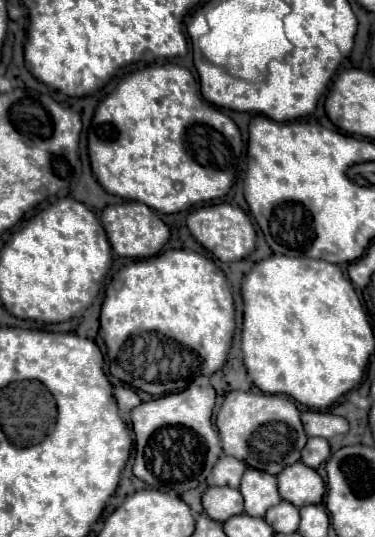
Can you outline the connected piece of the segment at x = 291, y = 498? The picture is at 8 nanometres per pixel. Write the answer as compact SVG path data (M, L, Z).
M291 464L279 476L279 494L283 500L295 504L297 508L305 504L319 504L325 494L325 484L317 470L307 468L307 464Z

